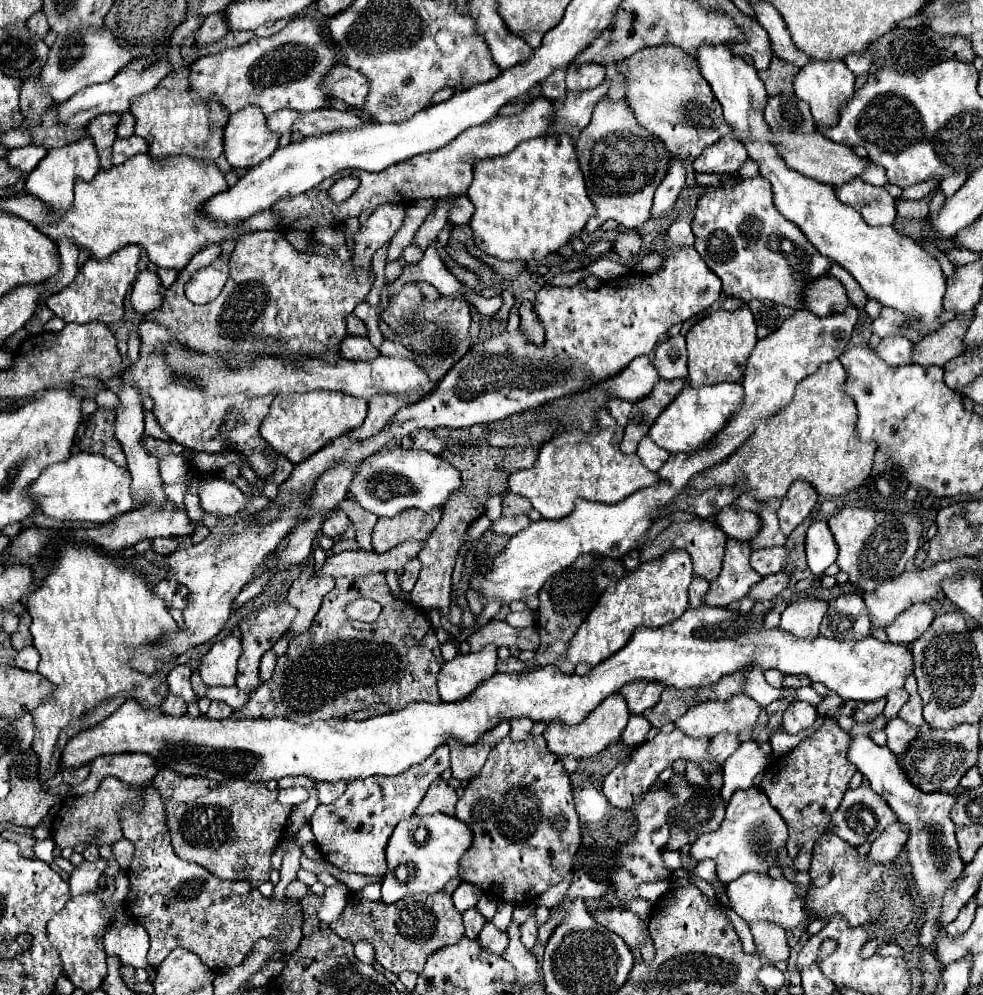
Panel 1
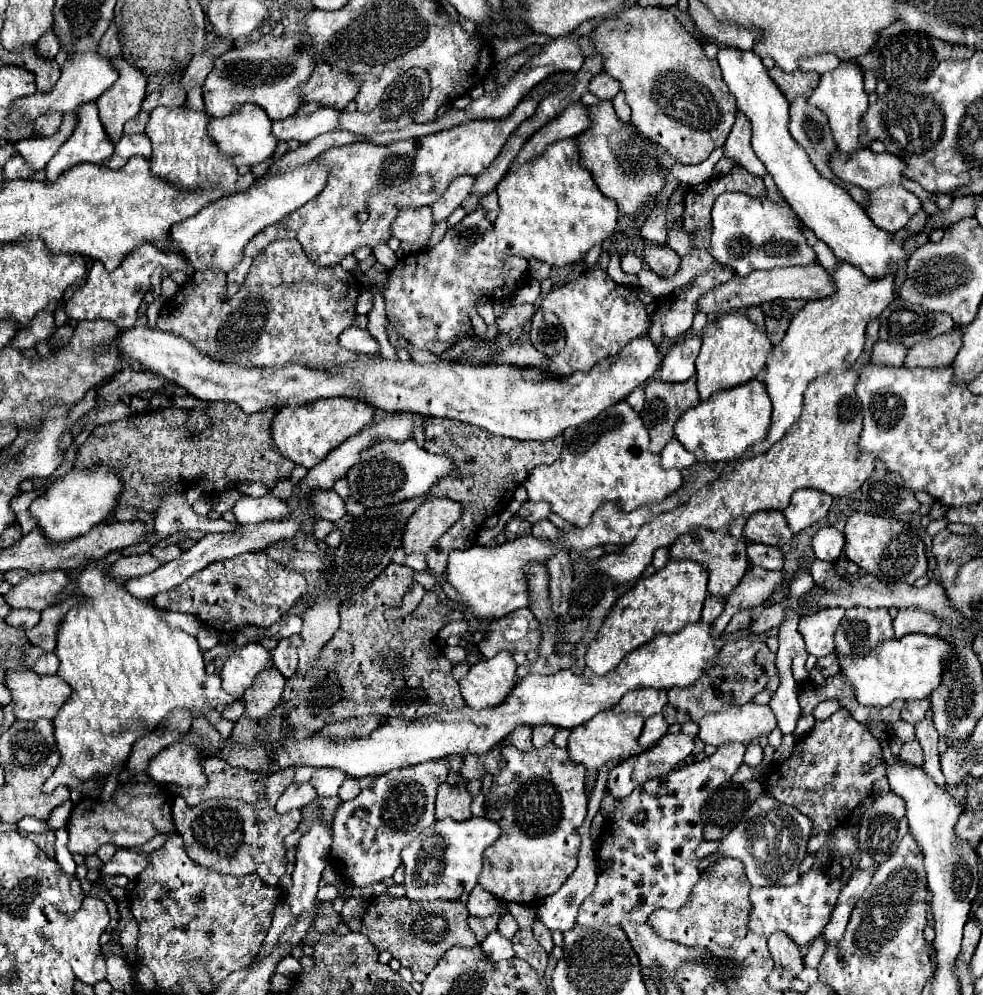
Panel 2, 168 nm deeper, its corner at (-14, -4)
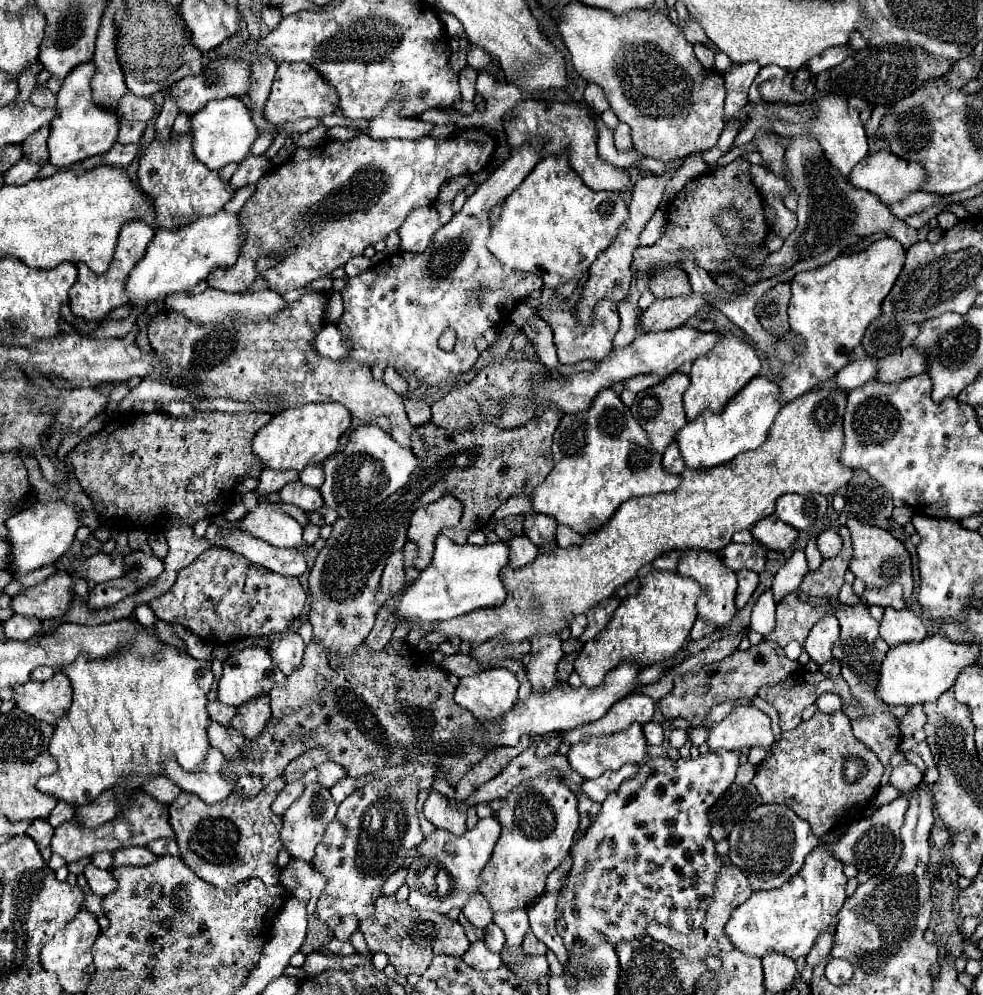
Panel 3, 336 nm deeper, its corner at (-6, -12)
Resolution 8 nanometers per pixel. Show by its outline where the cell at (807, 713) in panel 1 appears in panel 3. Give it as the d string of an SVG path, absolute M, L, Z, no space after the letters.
M822 694L822 696L816 700L816 706L818 706L820 712L830 714L830 712L836 712L836 710L842 708L842 698L836 696L836 694Z

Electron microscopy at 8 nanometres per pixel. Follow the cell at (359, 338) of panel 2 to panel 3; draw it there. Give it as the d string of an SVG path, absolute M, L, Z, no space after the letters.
M324 324L320 332L316 332L312 340L312 348L330 360L342 360L348 356L348 344L344 344L344 338L340 336L340 330L334 324Z

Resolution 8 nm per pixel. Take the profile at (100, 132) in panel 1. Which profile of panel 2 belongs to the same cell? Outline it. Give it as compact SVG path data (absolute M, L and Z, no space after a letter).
M122 58L112 60L112 64L120 72L120 78L104 96L100 96L100 100L96 100L96 106L106 134L112 144L118 144L124 124L140 112L140 104L146 98L146 78Z

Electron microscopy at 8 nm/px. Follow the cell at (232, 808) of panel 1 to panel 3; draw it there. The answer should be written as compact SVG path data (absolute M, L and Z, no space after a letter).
M276 778L252 798L230 794L216 804L206 804L202 798L182 792L182 796L170 804L170 824L184 864L200 878L222 890L228 890L248 878L260 878L264 884L278 884L280 868L276 864L276 856L282 848L282 816L272 814L270 804L284 786L284 778Z

